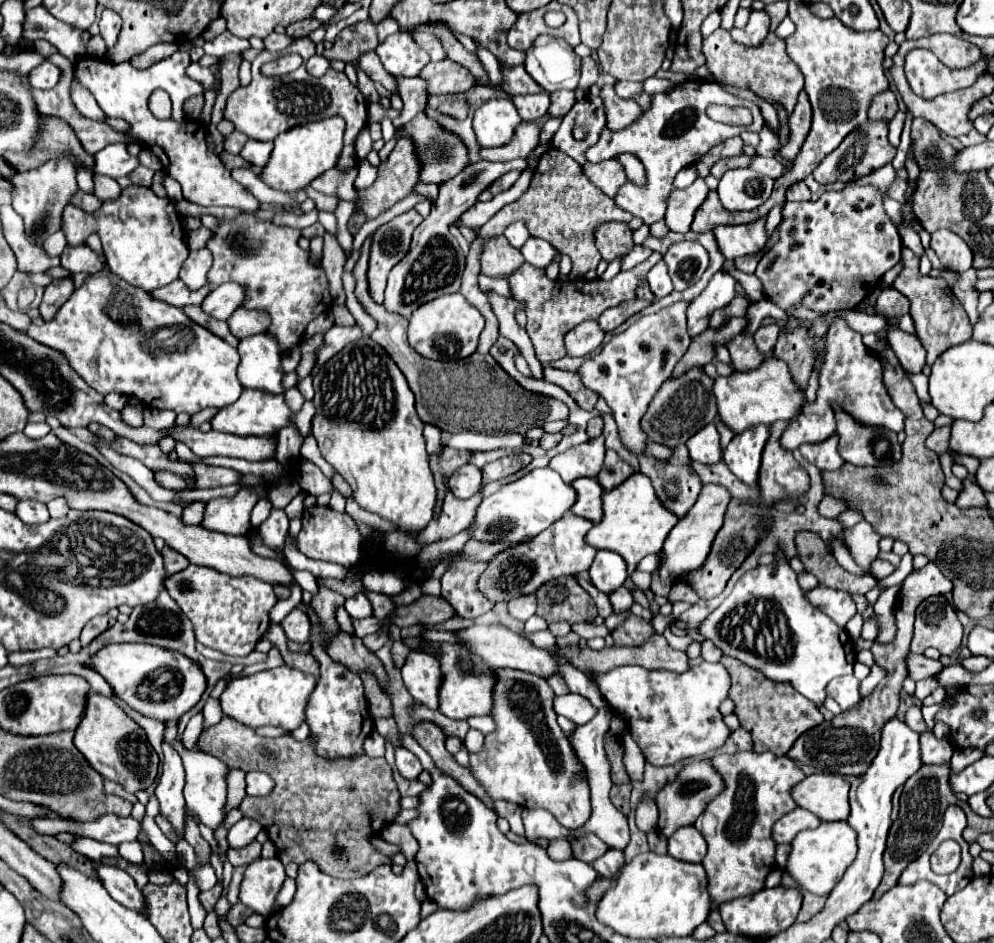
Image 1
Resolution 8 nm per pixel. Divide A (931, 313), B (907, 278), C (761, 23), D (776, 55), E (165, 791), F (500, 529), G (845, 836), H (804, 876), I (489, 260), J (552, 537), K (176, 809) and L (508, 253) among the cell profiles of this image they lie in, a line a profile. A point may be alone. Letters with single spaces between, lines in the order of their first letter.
A B
C
D
E K
F
G H
I L
J

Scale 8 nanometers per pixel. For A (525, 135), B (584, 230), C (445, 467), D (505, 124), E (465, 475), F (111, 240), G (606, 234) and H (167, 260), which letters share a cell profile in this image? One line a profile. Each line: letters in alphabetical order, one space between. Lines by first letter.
A
B
C
D
E
F H
G

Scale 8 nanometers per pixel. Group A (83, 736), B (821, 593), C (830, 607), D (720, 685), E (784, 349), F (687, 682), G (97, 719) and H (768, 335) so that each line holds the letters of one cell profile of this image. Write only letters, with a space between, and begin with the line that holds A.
A G
B C
D F
E
H

